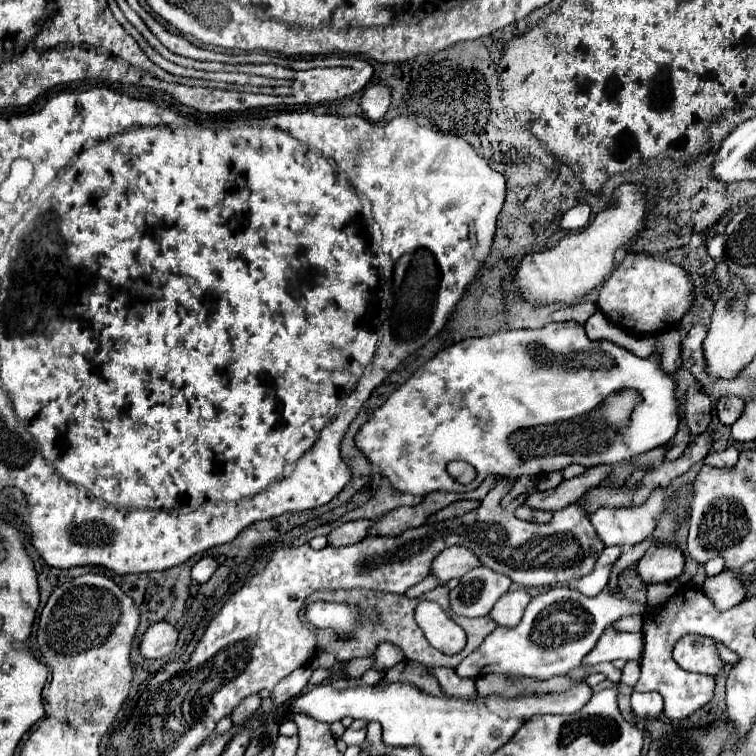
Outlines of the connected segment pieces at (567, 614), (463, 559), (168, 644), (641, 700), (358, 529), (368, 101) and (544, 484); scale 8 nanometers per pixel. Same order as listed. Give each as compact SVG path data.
M556 586L530 600L524 616L516 628L498 626L478 648L468 654L456 668L458 676L486 676L504 674L512 680L548 680L552 676L566 676L578 668L584 656L596 646L604 628L614 620L628 614L642 614L644 606L602 590L598 596L588 598L568 586Z
M450 546L436 556L430 572L438 576L440 584L446 584L452 578L462 578L472 568L478 568L480 560L464 546Z
M156 622L148 626L144 636L140 638L138 650L144 658L164 658L174 650L176 640L178 632L174 626L170 626L168 622Z
M632 692L632 712L638 718L658 718L662 714L662 696L658 692Z
M354 520L338 526L328 534L328 544L342 546L342 544L354 544L360 542L366 536L366 530L370 528L370 520Z
M370 84L364 88L360 98L360 108L368 120L378 122L390 106L390 88L382 84Z
M561 471L552 472L548 476L542 476L537 484L537 490L546 491L555 488L563 480Z

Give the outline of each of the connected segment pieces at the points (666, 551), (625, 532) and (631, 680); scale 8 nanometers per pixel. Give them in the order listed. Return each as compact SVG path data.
M652 544L638 560L638 574L644 584L672 582L684 570L684 556L672 544Z
M656 490L640 508L598 508L590 514L590 522L606 546L638 544L652 534L664 508L666 494Z
M626 662L626 666L622 668L622 682L628 684L630 688L636 686L640 676L640 664L638 662Z

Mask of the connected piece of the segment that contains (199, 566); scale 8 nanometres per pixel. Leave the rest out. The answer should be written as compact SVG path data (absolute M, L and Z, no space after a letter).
M204 556L204 558L200 558L192 566L192 580L198 582L198 584L202 584L202 582L206 582L214 574L216 568L218 568L218 562L214 558L210 558L210 556Z

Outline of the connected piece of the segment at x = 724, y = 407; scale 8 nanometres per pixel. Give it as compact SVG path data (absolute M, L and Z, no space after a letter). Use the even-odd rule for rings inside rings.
M722 396L716 402L716 416L722 424L734 424L734 420L742 414L744 408L744 400L740 400L738 396Z

